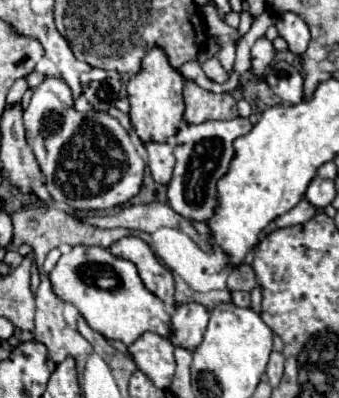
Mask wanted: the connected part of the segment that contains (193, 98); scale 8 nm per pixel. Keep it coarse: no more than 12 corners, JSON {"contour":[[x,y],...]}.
{"contour":[[185,82],[185,120],[237,118],[231,92],[213,94]]}

